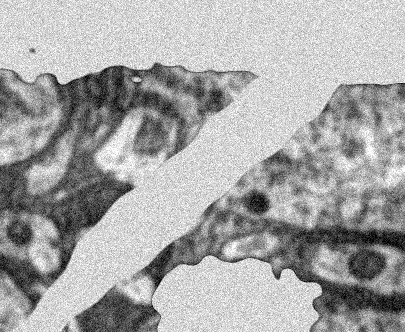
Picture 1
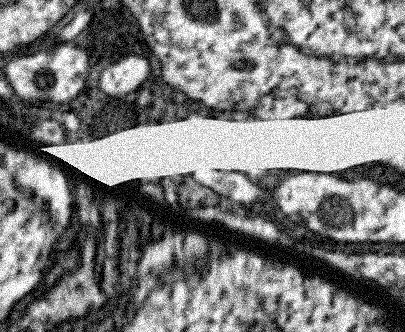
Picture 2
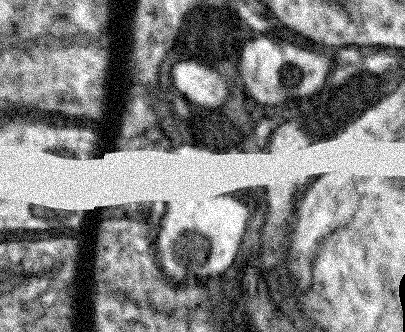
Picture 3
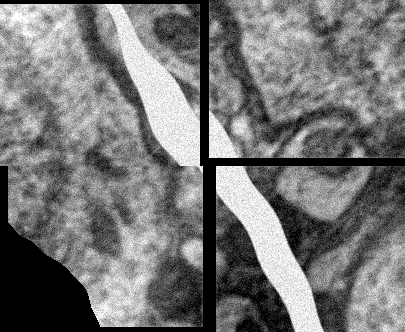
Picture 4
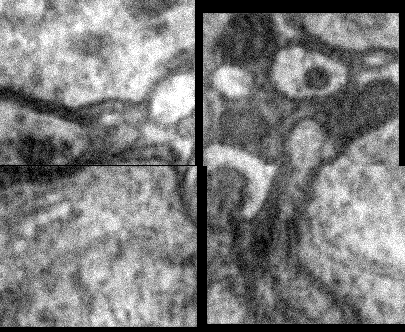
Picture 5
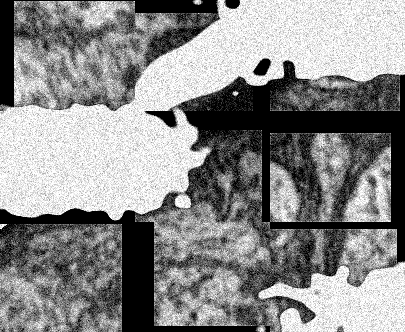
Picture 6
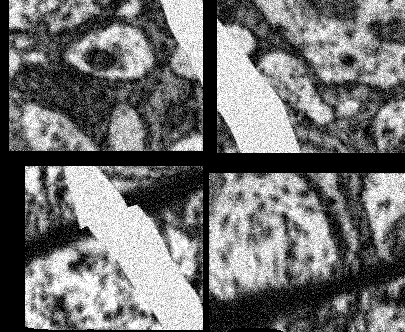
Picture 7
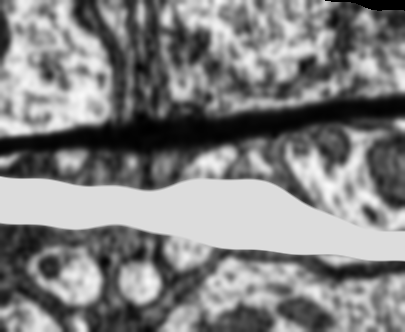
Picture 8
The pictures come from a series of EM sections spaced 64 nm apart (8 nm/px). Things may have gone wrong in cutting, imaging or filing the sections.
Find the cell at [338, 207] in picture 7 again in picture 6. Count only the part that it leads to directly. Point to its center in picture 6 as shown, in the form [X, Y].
[331, 154]

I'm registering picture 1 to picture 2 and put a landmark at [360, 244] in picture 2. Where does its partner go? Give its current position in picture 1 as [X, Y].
[399, 244]

